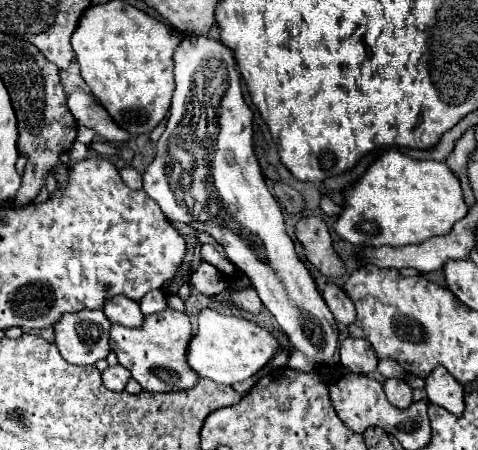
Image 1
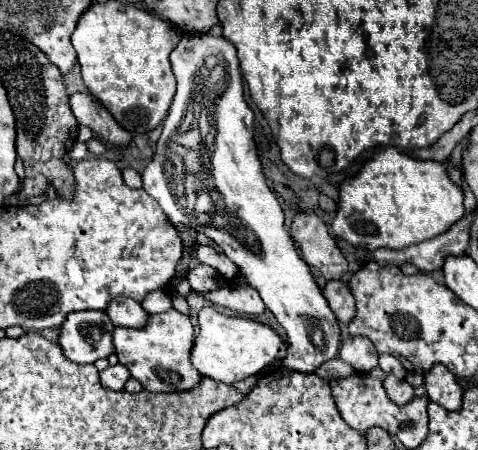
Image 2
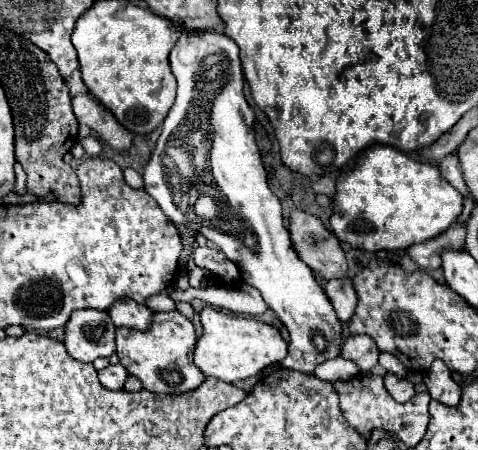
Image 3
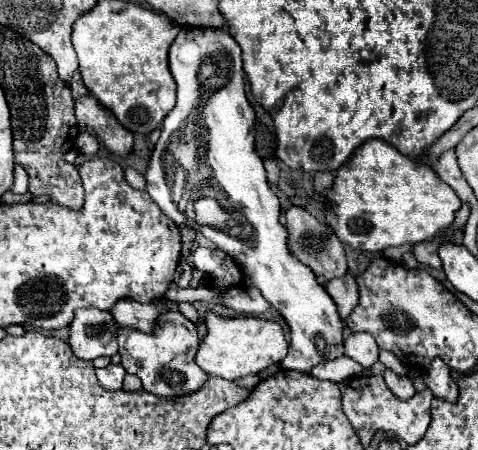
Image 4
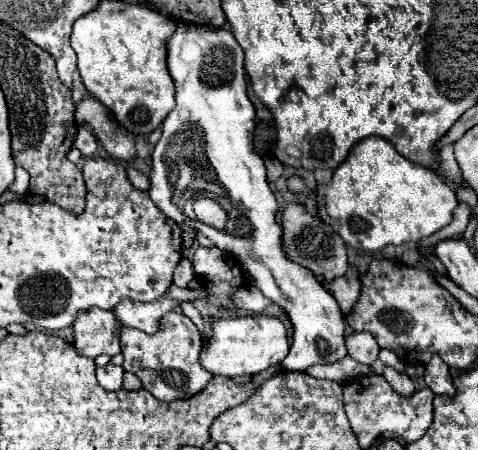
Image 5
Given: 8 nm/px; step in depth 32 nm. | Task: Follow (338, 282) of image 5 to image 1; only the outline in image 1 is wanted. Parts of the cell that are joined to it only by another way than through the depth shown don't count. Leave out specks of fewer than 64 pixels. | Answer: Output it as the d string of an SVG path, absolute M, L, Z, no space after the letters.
M326 284L326 288L322 290L322 298L326 302L326 306L330 308L330 312L334 314L336 322L350 326L356 312L352 308L352 302L348 302L348 296L344 296L342 288L336 284Z

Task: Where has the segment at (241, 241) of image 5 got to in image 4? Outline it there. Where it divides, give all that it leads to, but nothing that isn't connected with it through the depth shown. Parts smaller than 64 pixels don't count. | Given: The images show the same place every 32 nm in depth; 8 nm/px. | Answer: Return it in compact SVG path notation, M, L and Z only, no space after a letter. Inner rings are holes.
M182 28L170 46L168 62L178 84L178 100L164 118L162 136L144 174L146 192L178 226L184 224L202 232L226 252L240 266L244 282L256 286L264 300L280 312L290 328L290 348L282 360L284 368L308 372L308 364L342 356L342 320L328 292L316 282L314 272L290 252L288 232L280 222L280 202L268 186L262 158L256 152L256 116L244 94L240 46L224 30ZM210 90L216 92L210 94ZM182 156L184 164L178 162ZM196 194L214 198L220 204L228 214L224 228L196 220Z

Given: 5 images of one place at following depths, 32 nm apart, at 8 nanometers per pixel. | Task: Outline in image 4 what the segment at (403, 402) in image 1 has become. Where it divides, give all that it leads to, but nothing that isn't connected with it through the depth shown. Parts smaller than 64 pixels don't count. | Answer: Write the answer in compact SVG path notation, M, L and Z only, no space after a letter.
M386 370L384 372L384 380L386 380L386 386L390 388L390 392L398 400L408 400L408 398L412 398L416 394L416 390L412 386L412 380L408 376L398 376L392 370Z

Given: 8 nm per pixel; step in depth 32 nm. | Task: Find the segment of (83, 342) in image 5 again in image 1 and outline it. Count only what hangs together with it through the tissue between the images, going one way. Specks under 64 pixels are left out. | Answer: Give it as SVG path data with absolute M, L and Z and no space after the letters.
M80 310L76 314L64 314L52 328L54 344L68 364L92 366L110 352L110 322L102 310Z

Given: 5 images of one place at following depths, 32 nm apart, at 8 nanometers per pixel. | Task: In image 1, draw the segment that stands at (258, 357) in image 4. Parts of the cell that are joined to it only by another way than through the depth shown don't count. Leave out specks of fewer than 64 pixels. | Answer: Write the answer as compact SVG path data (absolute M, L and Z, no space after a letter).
M202 310L198 318L198 334L188 344L188 366L200 376L226 386L242 382L264 368L278 350L278 340L264 328L236 316L222 316L216 310Z

